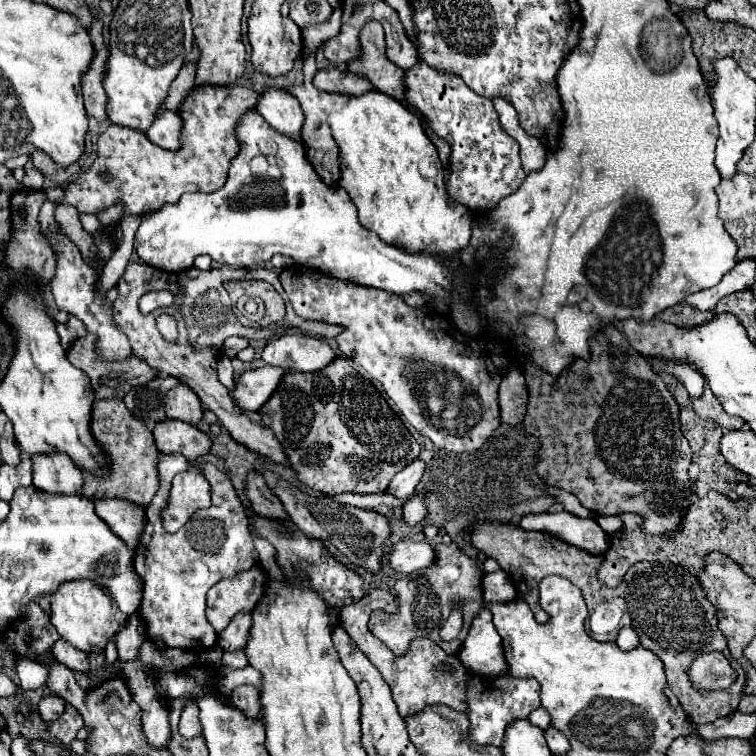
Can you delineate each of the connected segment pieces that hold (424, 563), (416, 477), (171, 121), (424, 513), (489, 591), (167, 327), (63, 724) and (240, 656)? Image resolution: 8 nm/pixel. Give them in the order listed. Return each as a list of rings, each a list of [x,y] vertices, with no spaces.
[[[402,540],[396,546],[392,546],[388,560],[396,572],[408,576],[412,572],[420,572],[420,570],[430,568],[436,562],[436,550],[428,542]]]
[[[416,458],[416,460],[410,462],[402,472],[398,472],[398,474],[394,476],[394,482],[390,482],[388,492],[394,494],[394,496],[400,498],[400,500],[408,500],[408,498],[414,494],[414,488],[416,488],[416,484],[420,482],[424,470],[426,470],[426,464],[424,464],[420,458]]]
[[[164,110],[162,114],[158,114],[158,118],[154,120],[154,126],[150,126],[150,130],[146,132],[146,136],[158,144],[160,148],[166,150],[180,150],[182,142],[180,142],[180,130],[182,130],[182,118],[178,112],[174,110]]]
[[[412,496],[406,504],[404,504],[404,522],[410,528],[420,526],[426,518],[428,518],[428,508],[426,508],[426,496]]]
[[[504,570],[486,574],[482,580],[484,604],[488,602],[508,602],[516,598],[516,588],[510,582],[510,576]]]
[[[160,314],[158,316],[158,330],[166,336],[166,340],[174,340],[176,338],[176,320],[168,314]]]
[[[66,704],[64,714],[56,722],[48,724],[48,730],[56,740],[60,740],[62,744],[68,746],[72,740],[76,740],[76,734],[82,726],[84,726],[84,720],[82,720],[80,712],[72,704]]]
[[[236,650],[236,652],[230,652],[230,654],[224,654],[222,656],[222,664],[230,670],[236,670],[236,668],[244,668],[248,666],[248,658],[244,654],[244,650]]]

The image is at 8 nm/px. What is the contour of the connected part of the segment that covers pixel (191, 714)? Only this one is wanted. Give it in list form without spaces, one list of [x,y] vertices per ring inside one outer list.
[[[188,702],[184,706],[182,718],[180,718],[180,734],[184,738],[196,738],[198,734],[202,734],[202,726],[198,720],[198,706],[196,702]]]

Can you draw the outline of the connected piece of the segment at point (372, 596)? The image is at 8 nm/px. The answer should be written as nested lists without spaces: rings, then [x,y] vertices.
[[[370,590],[362,602],[346,606],[346,610],[340,612],[340,626],[348,632],[348,636],[358,644],[358,648],[370,658],[370,662],[378,668],[378,672],[384,676],[392,690],[392,698],[398,706],[398,712],[402,716],[418,714],[430,704],[446,704],[452,710],[466,710],[466,690],[462,690],[462,674],[466,674],[466,668],[460,662],[454,662],[454,674],[442,674],[438,668],[438,662],[442,658],[448,658],[448,654],[428,638],[418,638],[412,642],[410,650],[404,656],[392,654],[390,648],[386,648],[384,642],[380,642],[372,632],[368,630],[368,618],[374,610],[384,610],[384,612],[394,612],[398,610],[396,598],[388,590]]]

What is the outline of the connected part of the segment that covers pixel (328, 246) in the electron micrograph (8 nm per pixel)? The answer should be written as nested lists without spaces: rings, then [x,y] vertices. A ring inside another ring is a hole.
[[[248,110],[240,118],[236,138],[240,142],[240,152],[230,164],[228,180],[222,190],[210,194],[184,194],[180,202],[164,206],[160,212],[156,210],[154,214],[142,216],[134,238],[134,246],[142,262],[154,268],[158,266],[158,270],[178,274],[190,268],[194,264],[194,258],[200,254],[208,254],[218,266],[232,268],[262,266],[274,254],[284,254],[302,266],[326,272],[334,278],[362,286],[374,286],[392,294],[422,290],[426,298],[430,298],[430,304],[438,310],[442,308],[442,302],[452,302],[452,274],[444,266],[444,262],[432,254],[408,254],[402,248],[382,242],[374,232],[366,230],[358,222],[354,202],[350,202],[348,194],[342,188],[330,188],[320,180],[312,164],[306,160],[302,144],[290,142],[290,138],[282,138],[282,134],[274,134],[274,130],[266,126],[266,120],[256,110]]]

